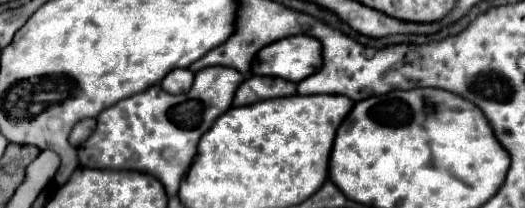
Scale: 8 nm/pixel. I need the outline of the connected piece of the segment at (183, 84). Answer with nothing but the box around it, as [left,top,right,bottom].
[161,69,195,93]

